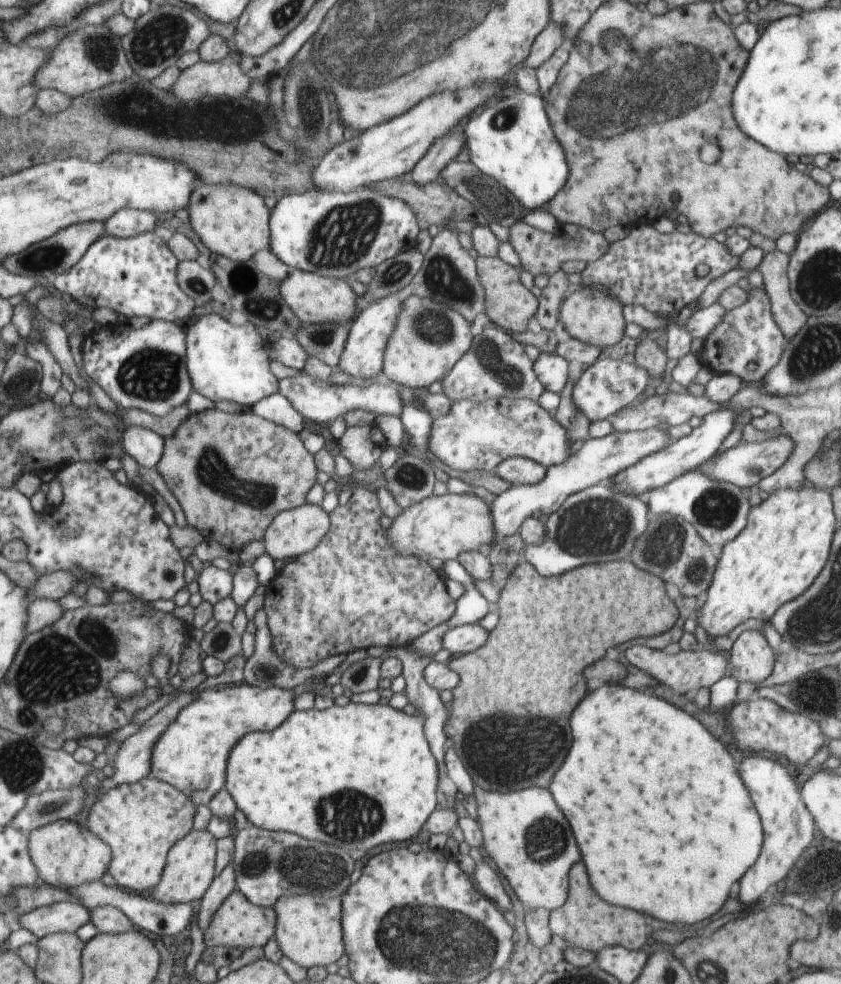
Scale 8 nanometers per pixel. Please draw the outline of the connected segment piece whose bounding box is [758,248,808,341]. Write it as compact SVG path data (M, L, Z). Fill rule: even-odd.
M777 248L767 252L758 266L769 296L773 317L786 340L796 336L808 318L792 300L789 287L789 255Z

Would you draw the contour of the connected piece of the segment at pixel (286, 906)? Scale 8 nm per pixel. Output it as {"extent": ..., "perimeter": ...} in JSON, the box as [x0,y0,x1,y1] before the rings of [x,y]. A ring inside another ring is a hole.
{"extent":[273,895,345,966],"perimeter":[[[285,895],[273,906],[277,914],[275,939],[284,956],[300,966],[328,966],[340,960],[345,944],[341,925],[340,898],[322,895]]]}

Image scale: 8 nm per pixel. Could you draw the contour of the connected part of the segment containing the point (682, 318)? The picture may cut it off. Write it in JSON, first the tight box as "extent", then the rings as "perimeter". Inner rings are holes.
{"extent":[664,307,693,360],"perimeter":[[[684,307],[676,316],[673,316],[677,318],[677,321],[672,321],[671,324],[668,324],[664,331],[668,336],[665,350],[667,358],[672,358],[672,360],[680,359],[690,352],[693,336],[688,332],[685,324],[692,315],[692,310]]]}

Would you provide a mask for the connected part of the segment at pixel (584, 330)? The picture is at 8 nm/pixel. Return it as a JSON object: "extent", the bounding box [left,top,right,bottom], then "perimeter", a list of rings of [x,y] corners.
{"extent":[559,287,627,349],"perimeter":[[[584,287],[562,301],[559,319],[573,339],[603,349],[618,344],[624,338],[627,323],[622,308],[608,293],[600,292],[596,287]]]}

